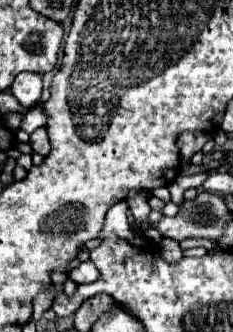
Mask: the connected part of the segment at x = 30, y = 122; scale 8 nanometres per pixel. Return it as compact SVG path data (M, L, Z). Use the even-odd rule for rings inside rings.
M36 107L36 109L30 109L30 111L24 115L24 119L22 119L22 123L20 123L20 129L32 133L34 129L38 129L38 127L42 127L42 125L46 125L44 111L40 111L40 109Z

